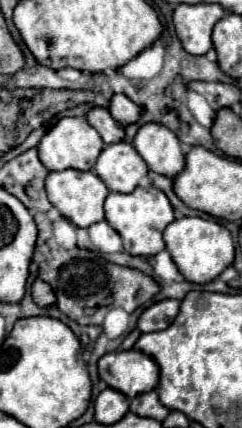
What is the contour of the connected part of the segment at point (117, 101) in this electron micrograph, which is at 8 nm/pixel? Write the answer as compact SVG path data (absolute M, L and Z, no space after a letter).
M114 93L112 99L110 99L110 107L108 107L110 115L122 123L122 125L130 125L130 123L136 123L138 117L140 117L140 107L136 103L132 103L126 95L120 95L120 93Z

